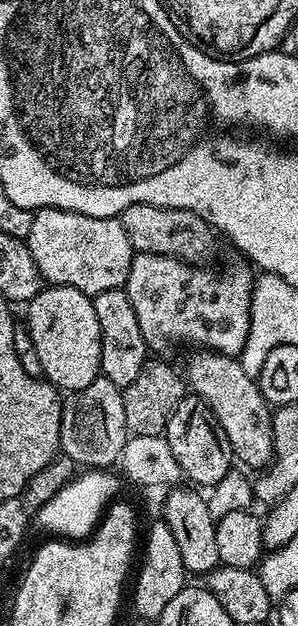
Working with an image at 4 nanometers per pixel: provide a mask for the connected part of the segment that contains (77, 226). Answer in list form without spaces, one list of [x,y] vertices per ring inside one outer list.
[[[38,209],[32,214],[30,235],[26,240],[30,255],[34,255],[34,263],[38,263],[40,274],[48,285],[65,285],[95,295],[102,291],[122,289],[128,284],[134,250],[126,235],[126,227],[122,227],[115,217],[91,217],[65,209]]]

